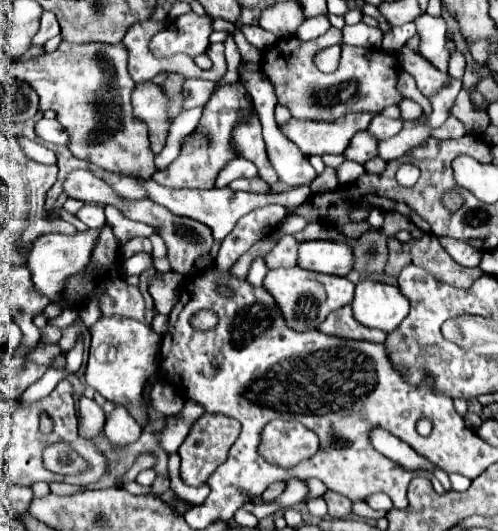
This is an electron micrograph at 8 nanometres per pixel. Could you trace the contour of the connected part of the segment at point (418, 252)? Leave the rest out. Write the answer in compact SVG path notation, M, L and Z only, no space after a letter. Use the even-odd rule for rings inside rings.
M424 234L420 240L412 240L408 244L390 238L390 260L386 264L388 276L398 276L404 266L420 266L434 278L456 286L456 288L470 288L472 282L482 274L480 268L466 268L460 266L456 260L448 256L448 252L440 246L438 238L432 234Z

